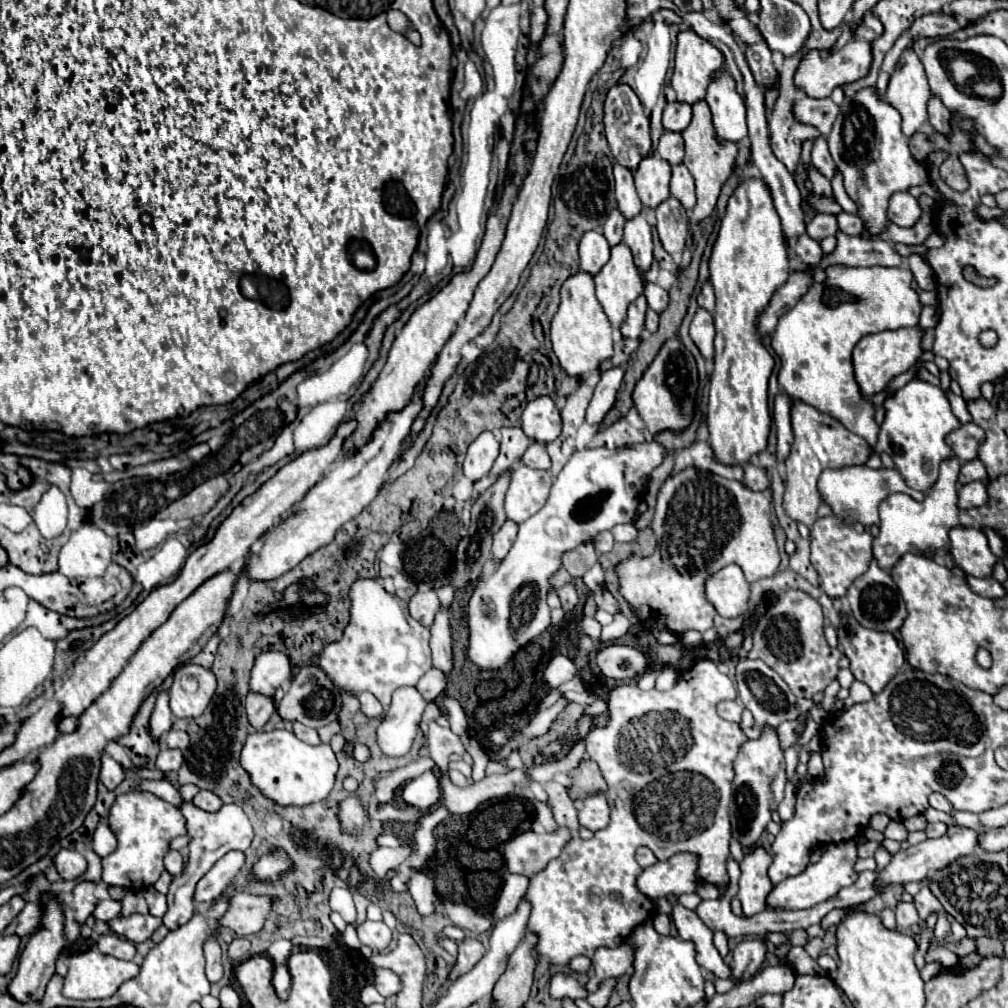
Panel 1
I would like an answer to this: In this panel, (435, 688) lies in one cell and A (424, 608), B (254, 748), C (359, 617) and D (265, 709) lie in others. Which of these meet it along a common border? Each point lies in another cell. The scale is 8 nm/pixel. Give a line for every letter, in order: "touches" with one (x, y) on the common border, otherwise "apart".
A: apart
B: apart
C: touches (422, 676)
D: apart

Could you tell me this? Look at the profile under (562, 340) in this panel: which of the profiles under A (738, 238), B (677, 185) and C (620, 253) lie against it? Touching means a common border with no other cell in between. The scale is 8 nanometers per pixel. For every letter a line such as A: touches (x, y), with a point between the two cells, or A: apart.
A: apart
B: apart
C: touches (600, 305)

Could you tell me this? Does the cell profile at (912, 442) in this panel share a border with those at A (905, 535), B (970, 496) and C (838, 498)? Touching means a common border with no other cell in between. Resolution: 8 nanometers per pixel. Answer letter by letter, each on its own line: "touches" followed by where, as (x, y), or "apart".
A: touches (938, 474)
B: apart
C: touches (906, 482)

